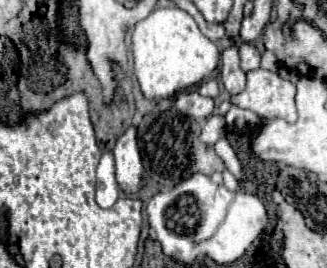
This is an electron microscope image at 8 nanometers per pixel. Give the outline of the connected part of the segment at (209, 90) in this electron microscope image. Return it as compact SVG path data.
M204 80L204 82L198 84L196 90L202 96L210 96L210 98L216 98L218 96L218 84L216 84L216 80Z

